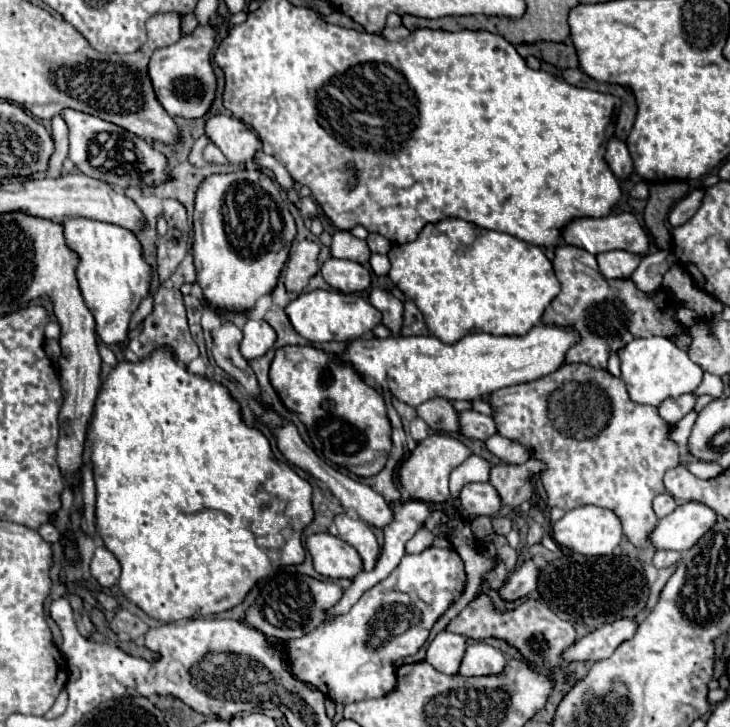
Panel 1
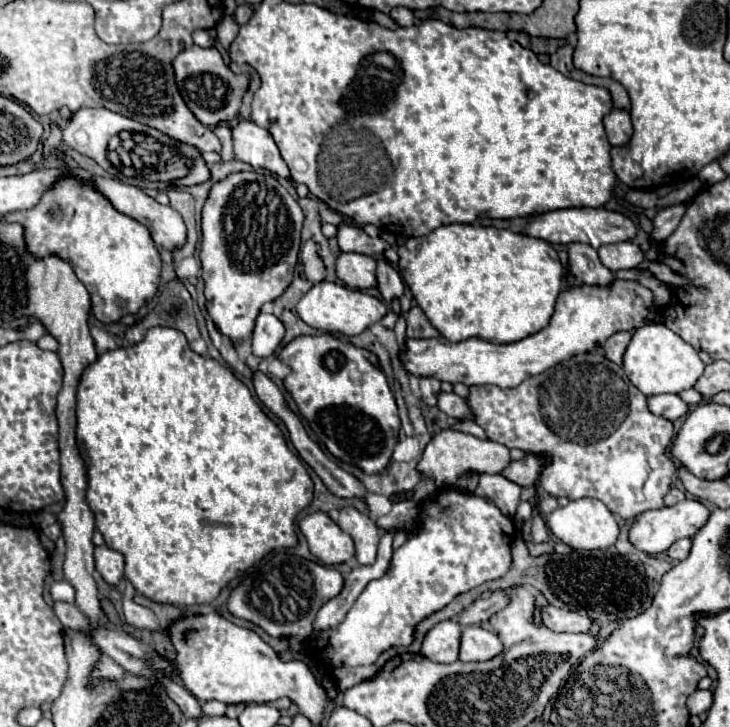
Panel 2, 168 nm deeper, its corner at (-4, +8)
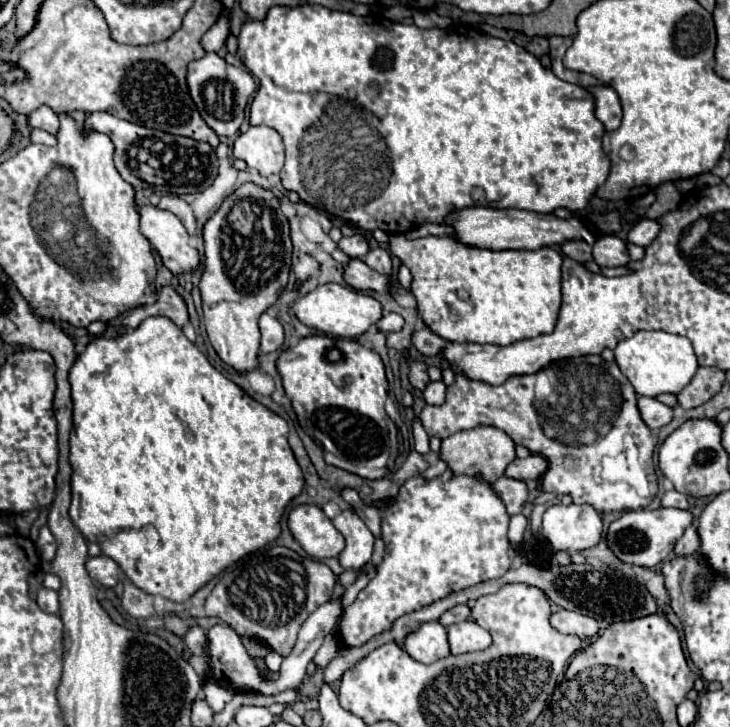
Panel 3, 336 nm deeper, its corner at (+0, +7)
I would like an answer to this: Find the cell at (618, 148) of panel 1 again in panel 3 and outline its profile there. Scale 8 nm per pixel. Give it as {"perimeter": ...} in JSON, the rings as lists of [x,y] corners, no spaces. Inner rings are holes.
{"perimeter":[[[608,85],[586,87],[586,91],[592,91],[592,95],[596,99],[596,117],[604,123],[606,131],[618,129],[618,125],[622,121],[622,107],[620,107],[620,99],[618,99],[616,91]]]}

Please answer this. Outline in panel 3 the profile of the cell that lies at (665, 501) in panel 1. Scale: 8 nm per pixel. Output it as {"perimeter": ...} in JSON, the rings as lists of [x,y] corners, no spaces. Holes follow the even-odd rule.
{"perimeter":[[[666,491],[662,497],[662,507],[674,507],[674,509],[688,509],[688,497],[678,491]]]}

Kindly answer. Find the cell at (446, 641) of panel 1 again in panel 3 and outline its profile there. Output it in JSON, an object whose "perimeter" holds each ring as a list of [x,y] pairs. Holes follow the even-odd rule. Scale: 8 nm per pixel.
{"perimeter":[[[438,621],[424,623],[418,631],[412,631],[410,635],[406,635],[404,649],[412,659],[420,663],[434,663],[450,655],[446,629]]]}

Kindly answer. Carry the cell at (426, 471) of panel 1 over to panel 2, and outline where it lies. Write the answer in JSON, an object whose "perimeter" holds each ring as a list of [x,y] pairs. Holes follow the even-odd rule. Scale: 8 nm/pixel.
{"perimeter":[[[440,430],[434,434],[434,438],[424,448],[424,454],[416,466],[416,470],[422,474],[422,478],[430,478],[436,482],[438,488],[452,486],[462,474],[466,472],[486,472],[486,474],[498,474],[510,464],[508,448],[492,442],[492,440],[478,440],[472,434],[458,432],[458,430]]]}

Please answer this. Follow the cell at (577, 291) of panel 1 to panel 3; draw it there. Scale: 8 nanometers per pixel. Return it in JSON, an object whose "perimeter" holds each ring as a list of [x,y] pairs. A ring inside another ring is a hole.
{"perimeter":[[[582,239],[564,241],[562,243],[562,251],[564,251],[564,255],[568,255],[570,259],[574,259],[578,263],[586,263],[586,261],[592,259],[592,247]]]}

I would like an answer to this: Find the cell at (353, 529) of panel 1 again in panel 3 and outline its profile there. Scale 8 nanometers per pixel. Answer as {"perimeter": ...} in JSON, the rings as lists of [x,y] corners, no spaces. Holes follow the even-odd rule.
{"perimeter":[[[342,511],[338,517],[334,517],[332,523],[346,539],[346,547],[338,555],[340,565],[344,569],[364,567],[372,557],[372,545],[374,545],[374,535],[370,533],[370,529],[354,511]]]}

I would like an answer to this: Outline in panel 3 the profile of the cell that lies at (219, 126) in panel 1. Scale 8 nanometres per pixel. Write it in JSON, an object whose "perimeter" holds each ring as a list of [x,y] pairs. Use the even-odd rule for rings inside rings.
{"perimeter":[[[250,127],[246,133],[238,135],[232,151],[236,159],[246,161],[248,167],[258,169],[264,177],[280,173],[284,165],[282,137],[270,127]]]}

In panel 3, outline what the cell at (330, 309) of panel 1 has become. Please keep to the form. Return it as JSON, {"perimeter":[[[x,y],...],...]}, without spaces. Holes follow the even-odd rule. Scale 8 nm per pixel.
{"perimeter":[[[338,283],[318,285],[314,291],[300,297],[292,305],[292,309],[304,325],[320,329],[322,333],[332,335],[332,337],[358,337],[364,331],[368,331],[368,327],[374,325],[382,317],[382,305],[374,297],[362,295],[360,291],[354,291],[354,289],[338,285]]]}

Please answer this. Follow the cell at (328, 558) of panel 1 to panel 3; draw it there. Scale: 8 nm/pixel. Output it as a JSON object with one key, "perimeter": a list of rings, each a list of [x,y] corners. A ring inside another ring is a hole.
{"perimeter":[[[298,505],[288,513],[288,529],[302,549],[316,559],[338,557],[346,545],[342,533],[332,525],[318,505]]]}

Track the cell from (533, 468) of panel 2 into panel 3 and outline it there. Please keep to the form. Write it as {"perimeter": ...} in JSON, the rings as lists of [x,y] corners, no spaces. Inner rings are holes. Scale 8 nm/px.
{"perimeter":[[[530,455],[526,459],[514,459],[506,467],[506,477],[530,481],[530,479],[538,479],[544,471],[546,471],[546,459],[542,459],[540,455]]]}

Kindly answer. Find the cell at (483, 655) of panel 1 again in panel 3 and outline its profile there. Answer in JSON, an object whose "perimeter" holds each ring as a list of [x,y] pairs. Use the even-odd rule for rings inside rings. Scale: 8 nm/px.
{"perimeter":[[[462,621],[446,627],[448,631],[448,643],[452,655],[462,655],[470,651],[482,651],[490,647],[492,639],[486,629],[482,629],[476,621]]]}

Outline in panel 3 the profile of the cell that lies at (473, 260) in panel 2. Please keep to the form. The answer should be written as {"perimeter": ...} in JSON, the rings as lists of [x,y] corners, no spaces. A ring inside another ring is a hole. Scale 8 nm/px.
{"perimeter":[[[402,233],[398,235],[390,235],[390,253],[400,257],[402,263],[410,269],[414,281],[412,281],[412,295],[418,301],[418,313],[422,315],[424,323],[428,325],[430,331],[434,331],[436,335],[440,335],[446,341],[452,343],[492,343],[492,345],[512,345],[516,341],[522,339],[530,339],[530,337],[538,337],[544,333],[552,333],[556,327],[556,319],[558,319],[558,311],[560,311],[562,296],[560,267],[562,267],[562,255],[550,247],[540,247],[536,251],[486,251],[486,249],[474,249],[474,247],[466,247],[462,243],[458,243],[452,237],[424,237],[424,239],[406,239]]]}

